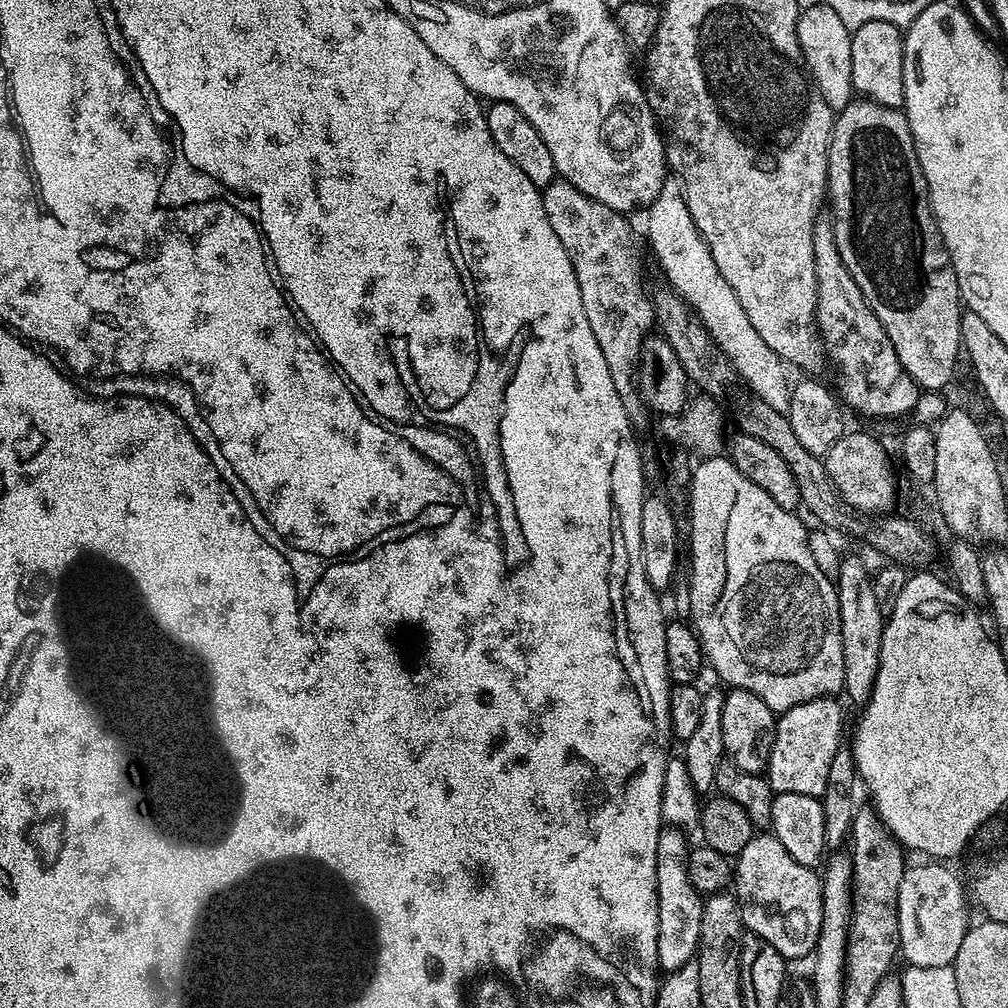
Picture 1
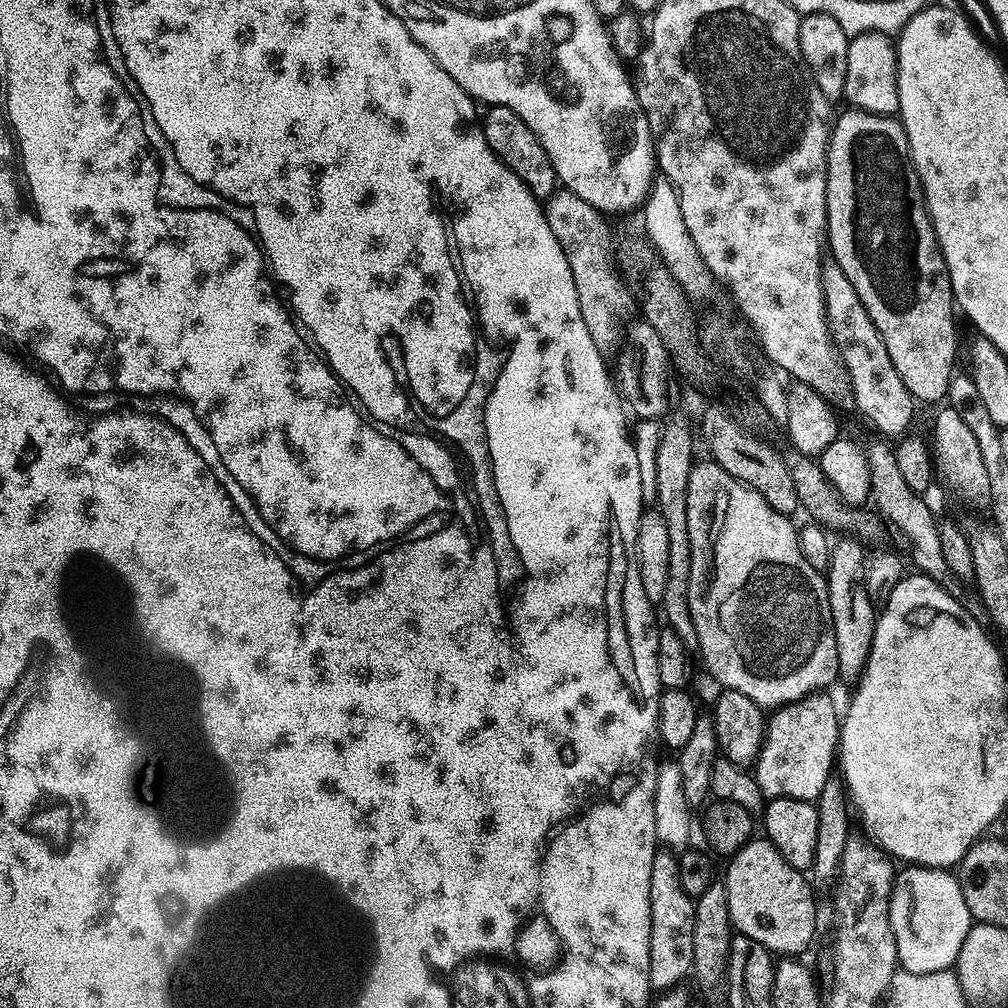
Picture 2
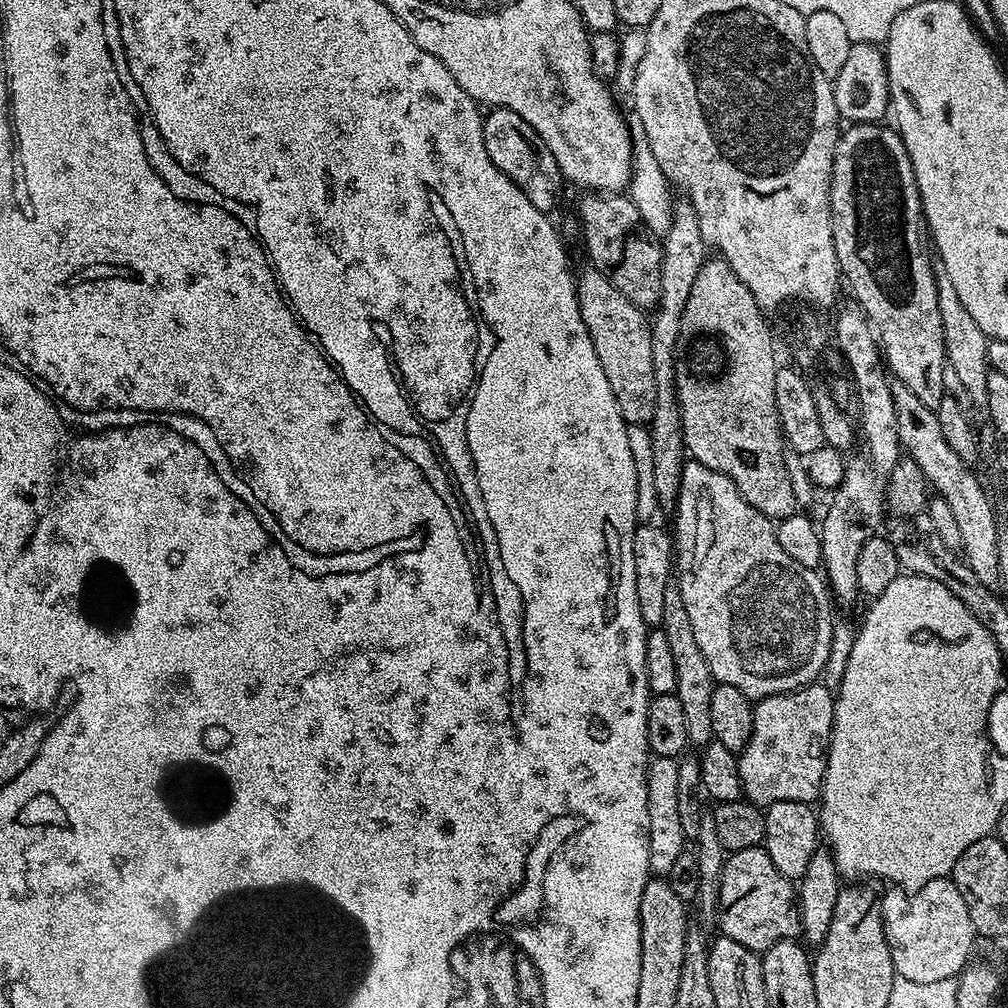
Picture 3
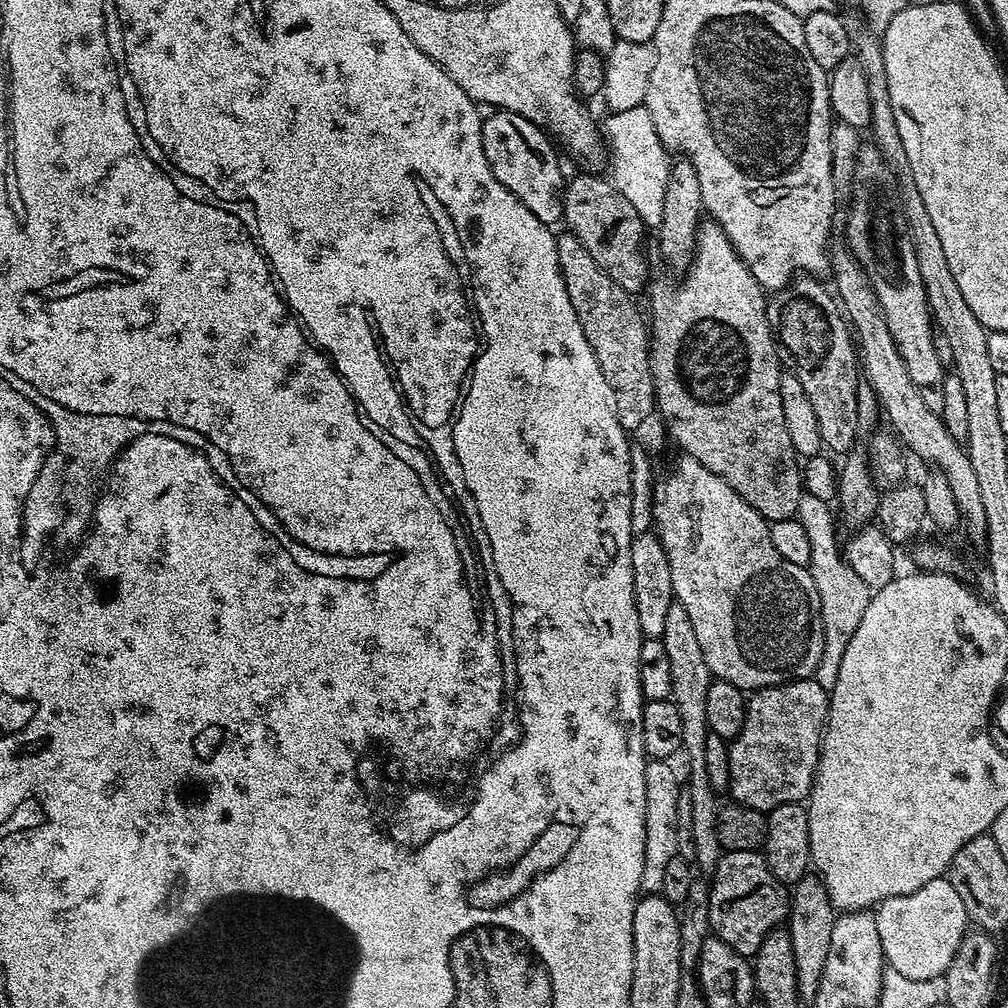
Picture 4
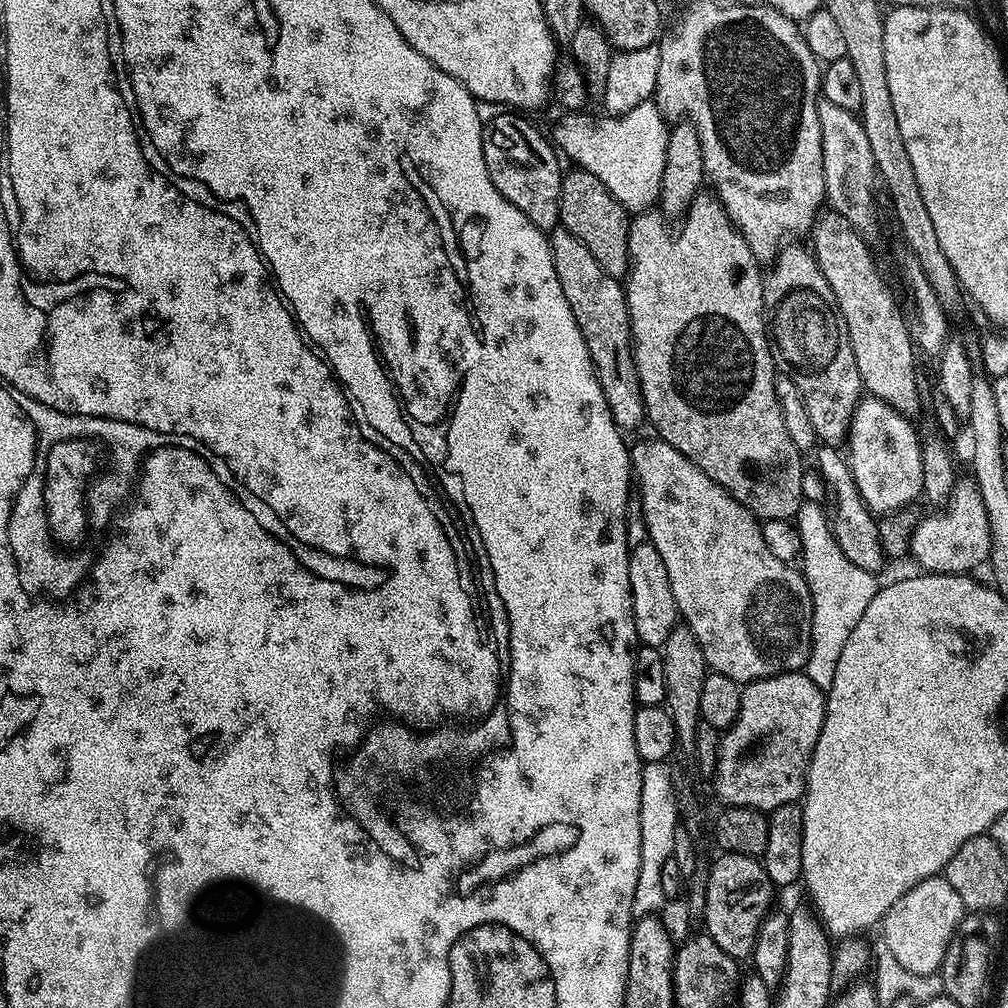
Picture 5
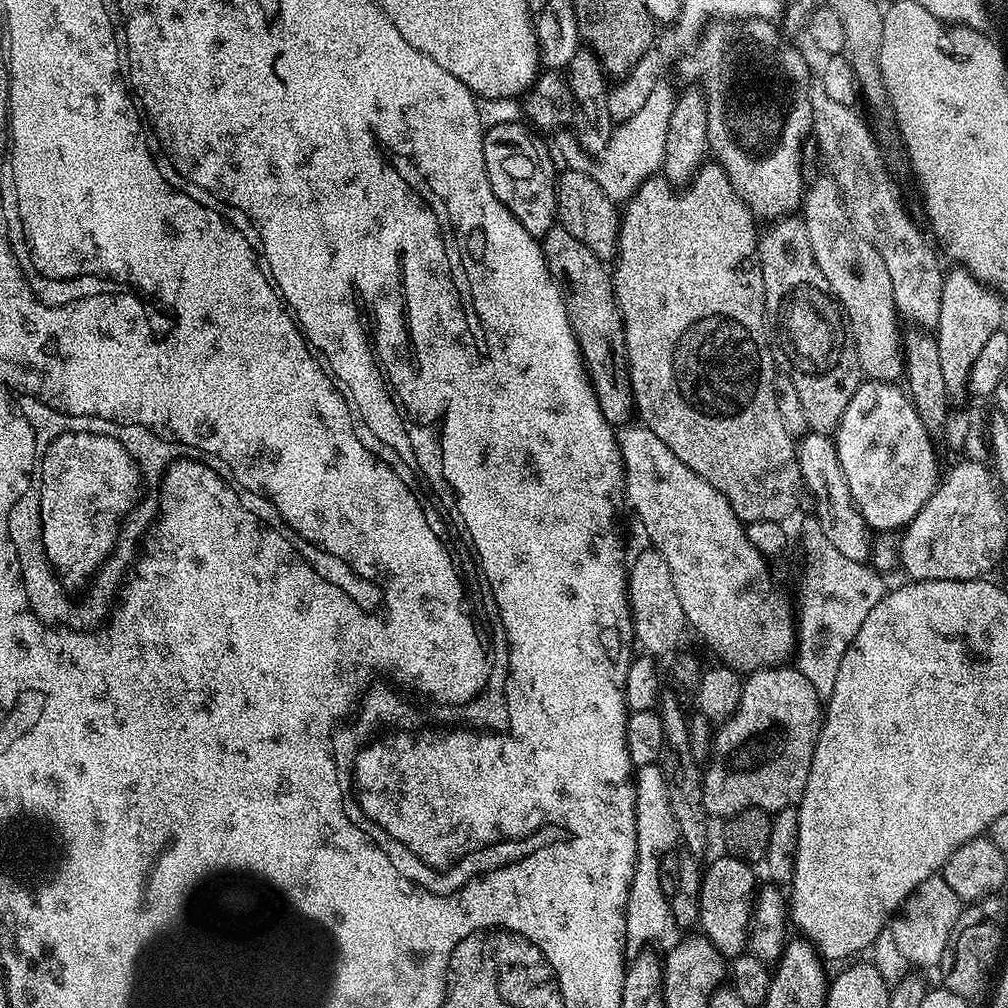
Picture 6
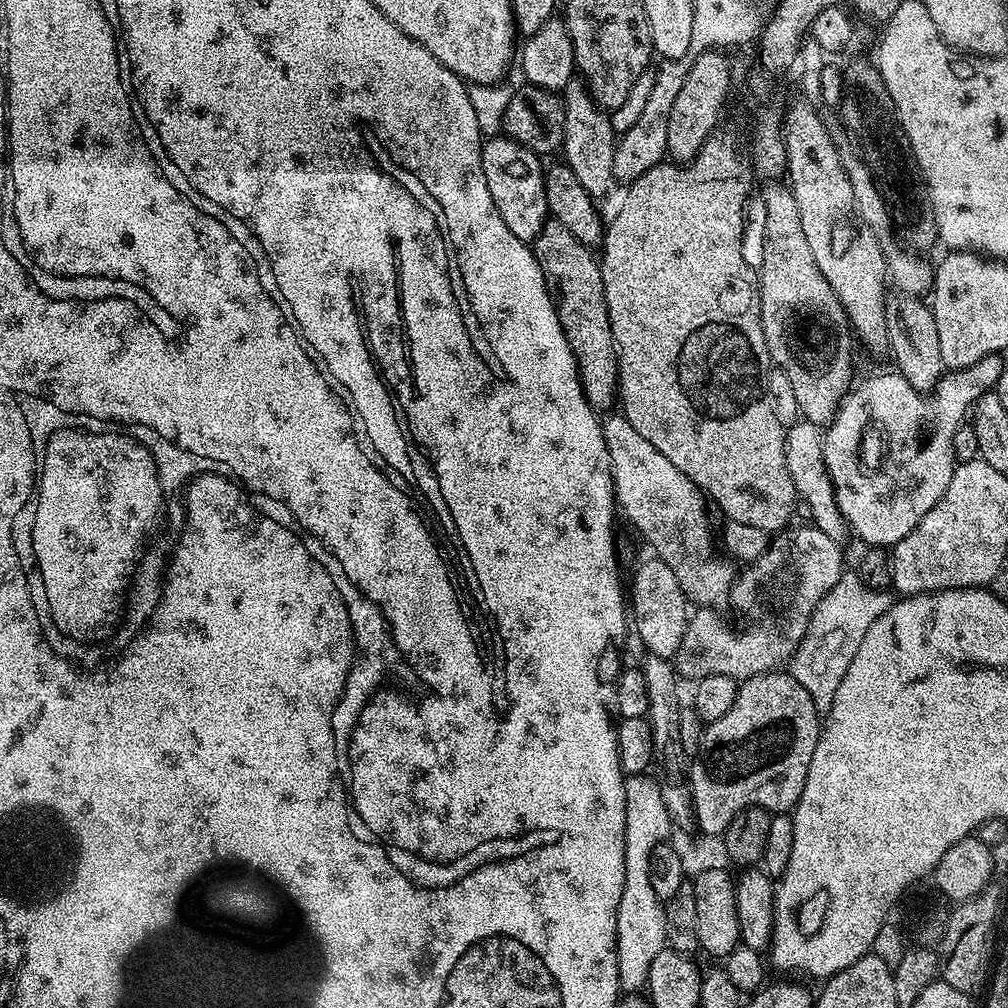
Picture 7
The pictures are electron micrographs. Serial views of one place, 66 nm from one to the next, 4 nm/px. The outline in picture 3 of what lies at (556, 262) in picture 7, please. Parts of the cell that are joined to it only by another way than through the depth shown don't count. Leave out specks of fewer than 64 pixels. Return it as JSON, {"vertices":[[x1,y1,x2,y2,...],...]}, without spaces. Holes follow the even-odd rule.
{"vertices":[[585,267,584,273,575,277,576,297,580,303,580,319,594,342,594,354,602,362,606,382,614,390,618,410,627,425,647,425,655,410,654,345,650,320,641,309,635,308,612,284,601,269]]}

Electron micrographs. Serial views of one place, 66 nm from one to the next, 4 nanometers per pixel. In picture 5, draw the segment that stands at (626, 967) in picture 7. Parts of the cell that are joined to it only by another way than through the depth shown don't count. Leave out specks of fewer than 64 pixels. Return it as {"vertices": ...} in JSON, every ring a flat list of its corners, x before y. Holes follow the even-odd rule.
{"vertices":[[666,762,648,763,641,767,642,802,639,803,639,822,642,826,642,850,638,866,638,886,634,886,633,917,659,913,666,904,662,894,662,865,674,854,675,832,680,827,679,801,676,798,675,779]]}

